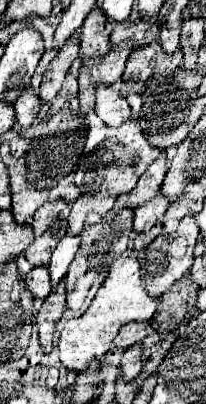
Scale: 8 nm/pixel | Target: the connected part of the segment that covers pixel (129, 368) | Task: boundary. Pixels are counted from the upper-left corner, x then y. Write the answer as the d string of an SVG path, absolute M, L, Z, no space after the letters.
M135 344L131 346L125 354L123 354L123 360L121 360L121 372L123 372L123 380L125 382L133 382L137 378L137 374L141 372L143 364L141 364L141 354L135 354L135 350L139 348L141 344Z

